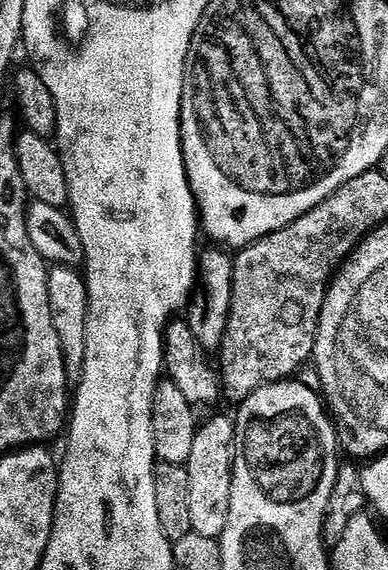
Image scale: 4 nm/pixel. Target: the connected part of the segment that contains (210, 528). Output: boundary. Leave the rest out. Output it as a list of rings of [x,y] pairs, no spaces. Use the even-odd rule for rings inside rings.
[[[213,416],[202,423],[195,434],[195,442],[187,467],[191,482],[191,526],[194,532],[205,538],[217,540],[227,526],[227,514],[231,510],[231,482],[233,463],[239,447],[239,429],[232,419]]]

